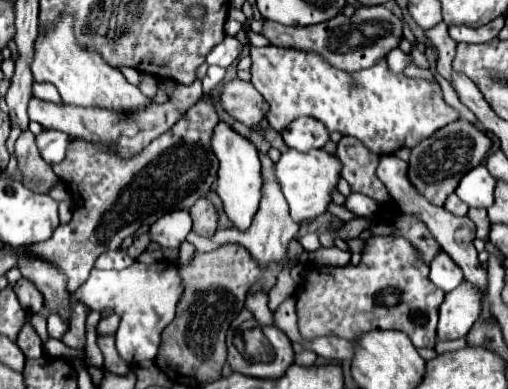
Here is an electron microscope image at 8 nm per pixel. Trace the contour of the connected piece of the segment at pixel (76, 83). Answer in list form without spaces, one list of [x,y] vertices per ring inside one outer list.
[[[60,17],[54,25],[40,29],[32,61],[32,75],[38,83],[52,83],[58,89],[62,101],[68,105],[100,107],[130,113],[132,109],[136,111],[150,103],[150,99],[144,97],[136,85],[128,83],[118,69],[112,69],[102,61],[102,57],[98,57],[98,53],[86,51],[74,41],[70,17]]]

